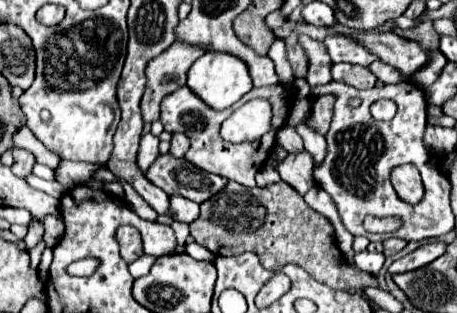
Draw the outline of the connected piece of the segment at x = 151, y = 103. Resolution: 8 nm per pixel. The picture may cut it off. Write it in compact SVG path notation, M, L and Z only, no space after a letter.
M173 42L163 54L147 64L147 86L141 98L141 114L145 124L153 124L155 120L159 120L161 100L173 90L185 86L187 70L201 54L203 50L197 50L183 42Z

